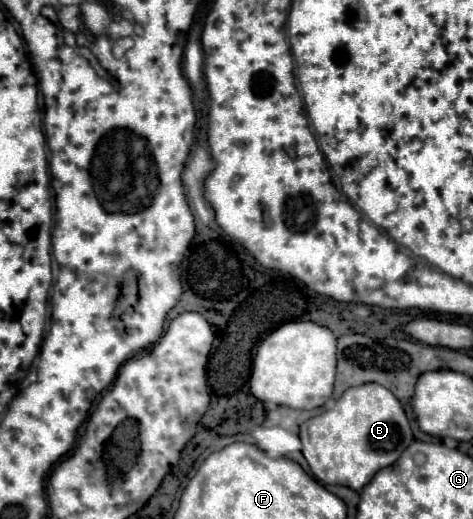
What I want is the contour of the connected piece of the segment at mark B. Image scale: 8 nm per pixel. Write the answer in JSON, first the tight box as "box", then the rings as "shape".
{"box":[299,384,413,490],"shape":[[[363,384],[347,388],[331,410],[307,420],[301,426],[299,438],[303,442],[303,456],[321,484],[339,484],[361,490],[377,470],[391,466],[403,450],[413,442],[409,420],[399,400],[381,384]]]}

